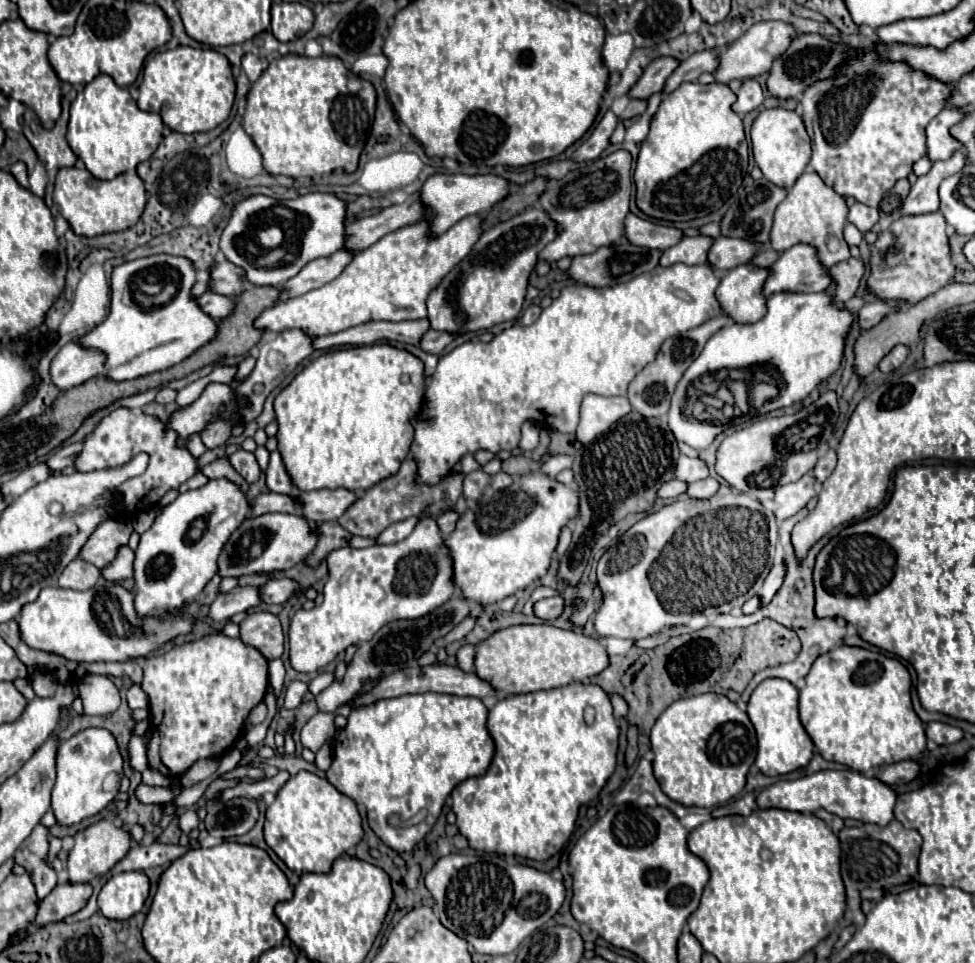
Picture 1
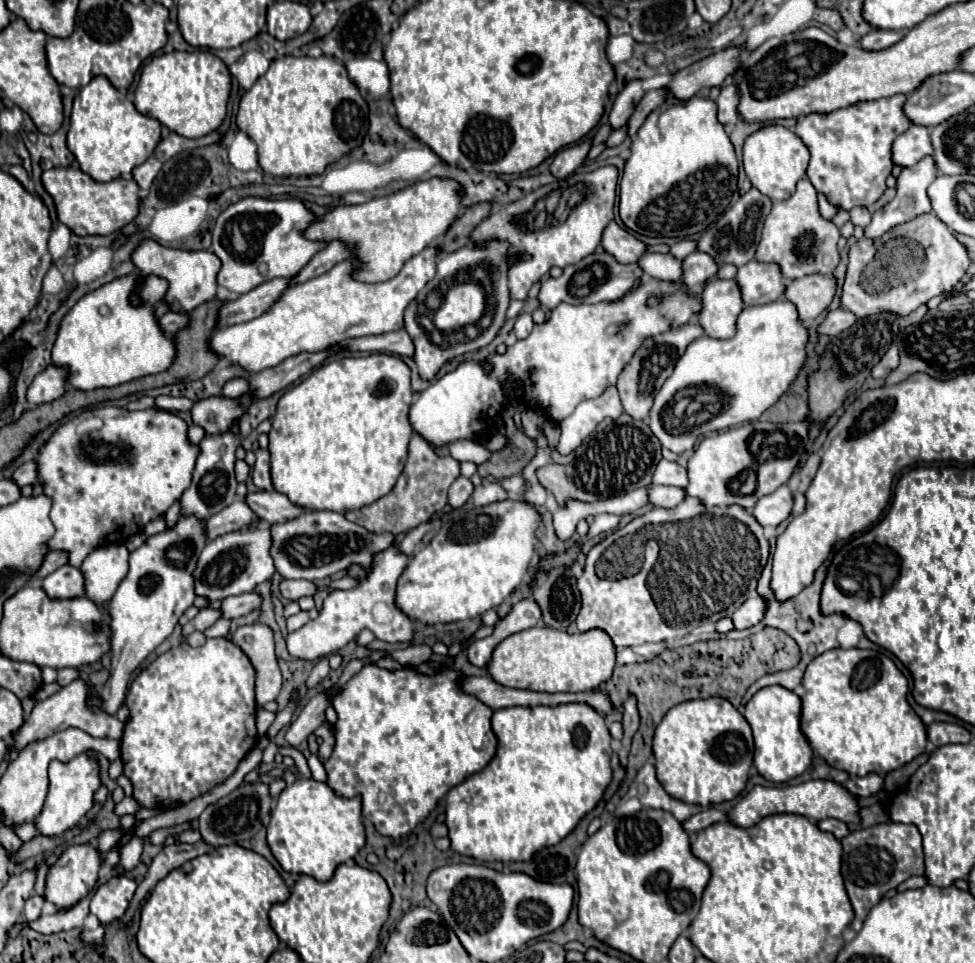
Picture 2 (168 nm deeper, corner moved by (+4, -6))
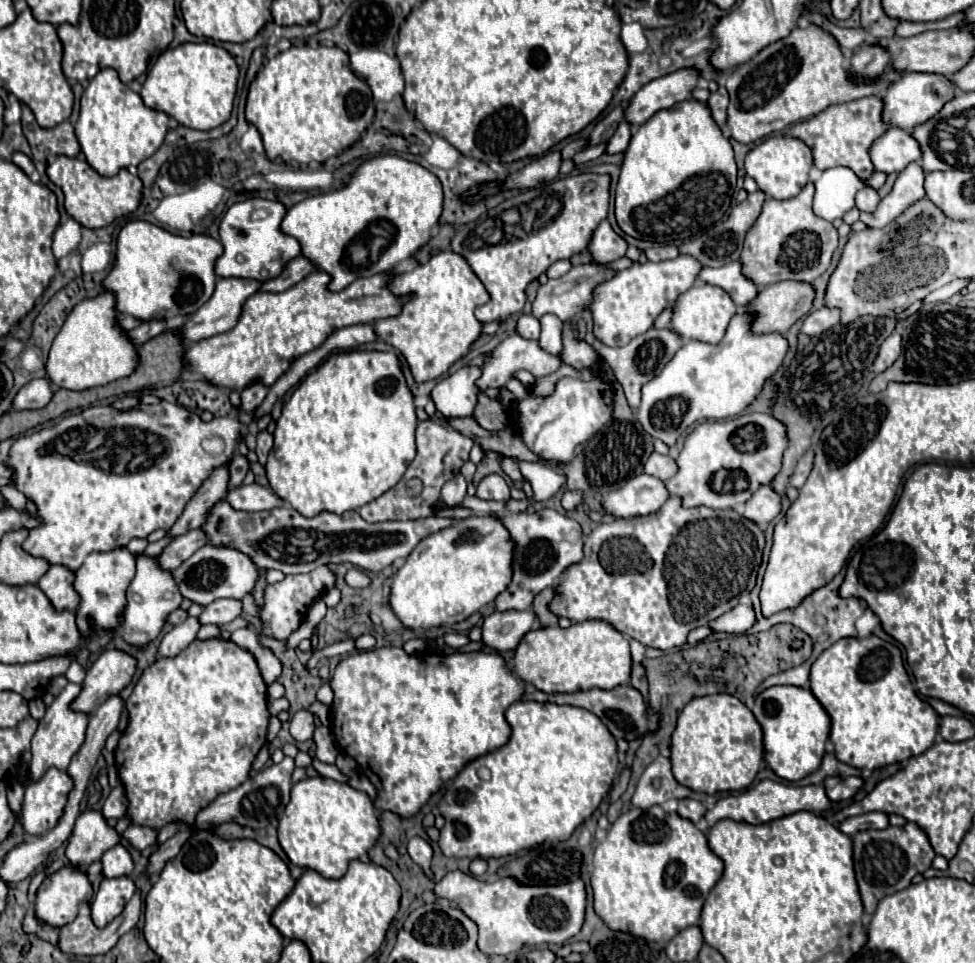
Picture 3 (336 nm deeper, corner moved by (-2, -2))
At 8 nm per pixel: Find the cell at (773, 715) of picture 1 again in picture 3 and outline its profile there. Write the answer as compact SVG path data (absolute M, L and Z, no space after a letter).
M798 686L766 688L756 696L752 712L764 732L764 760L780 778L798 782L820 766L830 734L830 718L810 690Z

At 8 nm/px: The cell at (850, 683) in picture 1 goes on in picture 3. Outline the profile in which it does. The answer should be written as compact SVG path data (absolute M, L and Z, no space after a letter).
M868 636L862 640L846 638L826 648L812 664L810 690L830 716L830 740L834 744L834 754L844 764L872 772L876 768L918 756L934 744L938 732L938 714L928 702L916 696L900 650L878 636Z

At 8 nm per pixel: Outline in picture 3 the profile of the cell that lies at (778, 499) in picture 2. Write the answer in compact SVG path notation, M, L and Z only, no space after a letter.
M766 484L746 502L744 516L762 526L772 522L780 514L780 510L782 510L782 496L770 484Z

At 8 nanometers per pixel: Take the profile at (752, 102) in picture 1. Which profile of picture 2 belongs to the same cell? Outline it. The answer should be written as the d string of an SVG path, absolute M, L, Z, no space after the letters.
M724 86L720 88L720 96L716 98L716 106L718 106L718 122L724 126L734 126L740 118L736 114L736 86Z

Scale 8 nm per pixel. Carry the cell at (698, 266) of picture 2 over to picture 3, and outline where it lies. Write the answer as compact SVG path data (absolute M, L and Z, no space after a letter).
M680 254L674 260L664 260L664 262L656 262L656 264L654 262L646 262L646 264L636 262L632 268L618 272L614 276L614 280L608 280L606 284L602 284L602 288L598 288L598 292L594 294L594 302L590 304L592 314L594 314L594 336L606 346L624 346L624 344L628 344L634 336L640 336L650 326L654 326L654 320L658 318L658 314L666 306L672 306L682 292L690 290L698 282L700 270L702 270L702 264L694 256Z

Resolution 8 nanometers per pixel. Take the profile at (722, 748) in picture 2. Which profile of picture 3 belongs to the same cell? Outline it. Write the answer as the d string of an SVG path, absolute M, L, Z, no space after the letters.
M732 694L690 700L678 716L670 740L672 774L678 784L704 794L740 792L752 784L762 764L762 730L754 714Z

